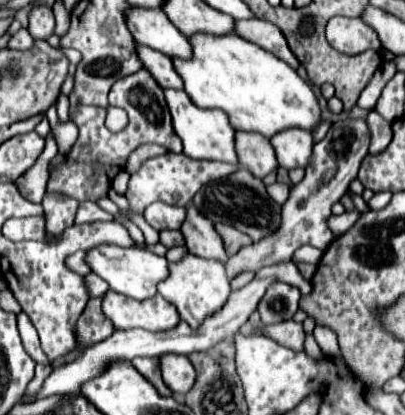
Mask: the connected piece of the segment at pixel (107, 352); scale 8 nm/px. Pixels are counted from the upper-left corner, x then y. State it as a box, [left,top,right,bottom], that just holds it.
[38,279,274,399]

